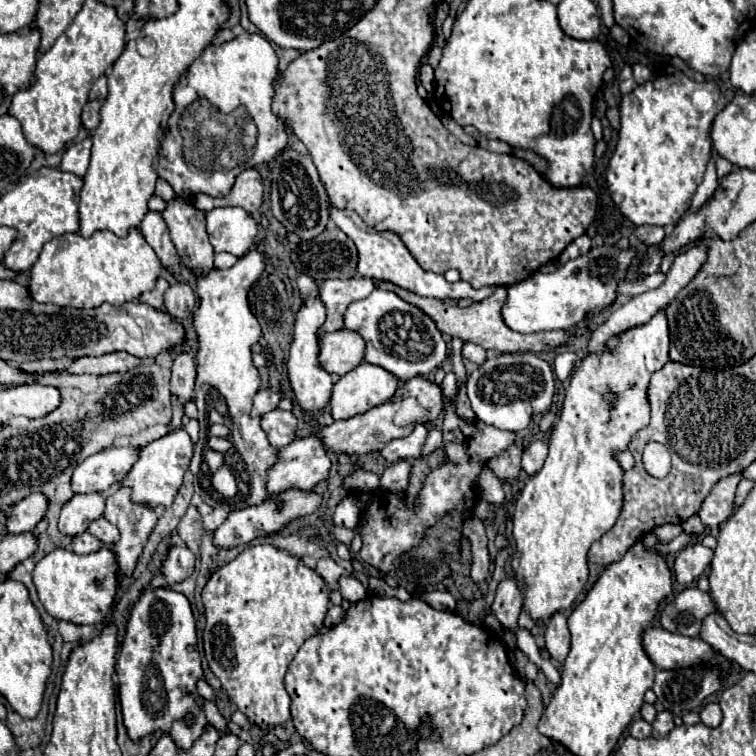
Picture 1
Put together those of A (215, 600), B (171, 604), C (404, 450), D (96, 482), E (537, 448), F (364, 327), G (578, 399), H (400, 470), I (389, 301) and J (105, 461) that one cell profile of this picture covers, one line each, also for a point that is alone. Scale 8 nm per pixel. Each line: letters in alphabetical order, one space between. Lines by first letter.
A
B
C
D J
E
F I
G
H

